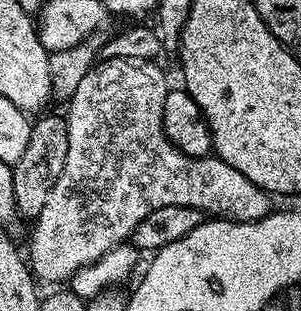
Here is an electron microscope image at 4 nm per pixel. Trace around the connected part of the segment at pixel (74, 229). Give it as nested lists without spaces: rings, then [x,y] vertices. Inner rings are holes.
[[[104,59],[96,62],[89,69],[89,73],[85,73],[81,85],[77,85],[77,93],[73,93],[73,97],[66,104],[65,118],[69,129],[69,153],[65,153],[65,169],[61,169],[61,177],[57,177],[53,189],[49,189],[49,198],[45,200],[45,209],[41,209],[41,213],[33,221],[32,227],[35,228],[31,231],[29,266],[32,275],[40,284],[55,283],[51,285],[59,285],[62,284],[59,283],[62,279],[63,282],[70,280],[77,269],[95,263],[102,255],[109,253],[109,249],[113,249],[119,243],[128,242],[133,229],[137,229],[137,225],[141,225],[141,221],[145,221],[145,217],[149,217],[149,213],[162,209],[164,205],[185,205],[189,209],[197,209],[211,217],[234,219],[236,223],[254,224],[259,219],[264,219],[266,215],[272,214],[272,196],[261,190],[257,185],[253,185],[253,181],[249,181],[249,177],[237,173],[237,169],[233,169],[233,165],[225,165],[225,161],[221,161],[217,157],[201,159],[189,157],[185,153],[181,153],[181,149],[177,149],[167,140],[163,128],[163,110],[165,109],[165,97],[169,90],[169,84],[167,84],[167,79],[163,76],[163,71],[158,65],[158,62],[145,59]]]

